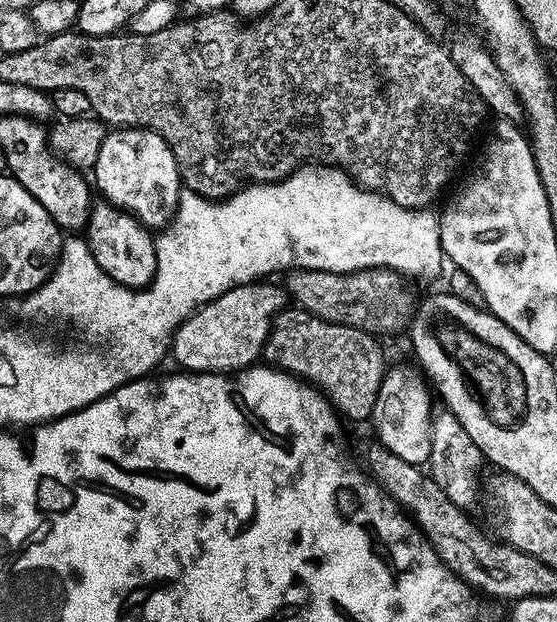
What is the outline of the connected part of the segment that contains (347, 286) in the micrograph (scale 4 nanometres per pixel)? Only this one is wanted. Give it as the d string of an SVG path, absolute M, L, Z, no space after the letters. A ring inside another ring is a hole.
M367 269L344 273L295 270L289 279L289 298L293 302L295 299L298 302L295 304L301 310L329 323L361 327L363 331L377 333L379 336L390 335L393 331L405 332L412 315L412 308L416 303L416 299L414 301L410 296L409 289L402 284L403 276L389 269ZM350 311L358 316L350 315Z

